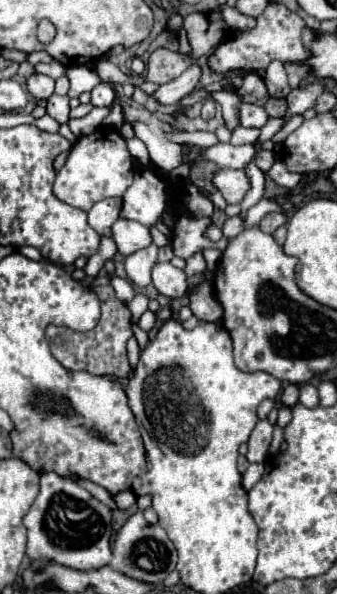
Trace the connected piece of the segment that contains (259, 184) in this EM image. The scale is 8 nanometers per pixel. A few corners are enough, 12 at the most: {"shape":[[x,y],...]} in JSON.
{"shape":[[248,163],[250,191],[240,203],[242,215],[264,195],[266,173]]}

